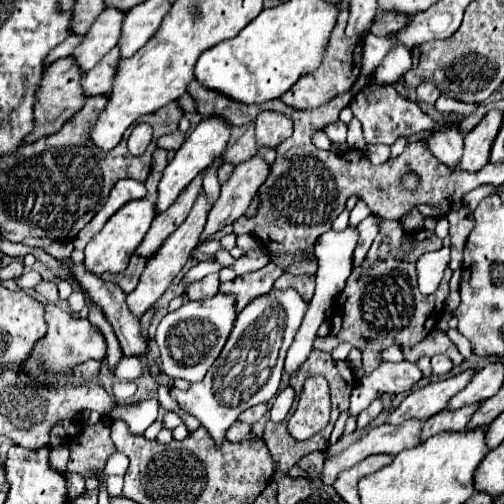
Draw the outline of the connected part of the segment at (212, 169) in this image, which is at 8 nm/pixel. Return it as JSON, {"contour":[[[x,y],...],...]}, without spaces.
{"contour":[[[210,165],[205,172],[205,180],[203,180],[203,186],[205,186],[205,194],[207,194],[207,202],[217,201],[220,195],[220,183],[217,176],[217,167]]]}

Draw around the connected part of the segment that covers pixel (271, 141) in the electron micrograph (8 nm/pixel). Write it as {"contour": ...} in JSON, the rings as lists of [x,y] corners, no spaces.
{"contour":[[[259,112],[255,118],[255,138],[259,146],[275,148],[293,134],[293,122],[279,112]]]}

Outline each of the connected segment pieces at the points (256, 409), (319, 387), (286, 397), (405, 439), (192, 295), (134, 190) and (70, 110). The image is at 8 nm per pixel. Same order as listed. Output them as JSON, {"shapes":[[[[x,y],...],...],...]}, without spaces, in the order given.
{"shapes":[[[[257,404],[257,406],[247,408],[247,410],[239,416],[239,420],[241,420],[241,422],[249,422],[249,424],[253,424],[253,422],[261,420],[261,414],[263,414],[263,406],[261,406],[261,404]]],[[[309,376],[295,414],[289,418],[289,434],[299,440],[307,440],[321,432],[328,424],[331,412],[329,384],[321,376]]],[[[285,388],[285,390],[275,398],[275,402],[273,402],[273,408],[271,408],[271,420],[273,420],[273,422],[283,422],[285,416],[289,414],[289,410],[291,410],[293,400],[295,400],[295,390]]],[[[413,418],[399,426],[383,424],[377,428],[371,428],[363,438],[359,438],[347,450],[325,460],[321,480],[325,484],[333,484],[335,478],[339,476],[339,472],[355,466],[357,462],[365,460],[367,456],[373,456],[373,454],[393,454],[395,456],[405,448],[417,446],[421,440],[421,426],[423,426],[423,420]]],[[[212,273],[205,276],[199,282],[187,286],[187,296],[189,300],[199,300],[199,298],[211,298],[211,294],[217,294],[220,280],[218,273]]],[[[119,180],[119,182],[113,186],[113,190],[111,190],[111,194],[109,194],[109,200],[105,202],[105,206],[93,216],[93,220],[87,224],[87,228],[83,228],[83,230],[77,234],[77,238],[73,240],[75,248],[83,250],[83,248],[87,246],[87,242],[105,226],[105,222],[107,222],[125,202],[135,200],[135,198],[143,198],[145,194],[147,194],[145,184],[135,182],[135,180]]],[[[73,56],[59,58],[49,68],[45,68],[41,86],[37,90],[39,98],[37,98],[37,104],[35,104],[35,128],[25,138],[25,142],[35,142],[39,138],[45,138],[47,134],[55,134],[67,120],[71,120],[83,108],[87,94],[83,94],[81,80],[83,80],[83,72],[81,72],[81,68],[79,68],[79,64]]]]}

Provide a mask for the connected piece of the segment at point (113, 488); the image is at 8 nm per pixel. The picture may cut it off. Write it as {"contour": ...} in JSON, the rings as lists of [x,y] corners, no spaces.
{"contour":[[[105,476],[105,486],[109,490],[109,496],[121,496],[123,478],[121,476]]]}

